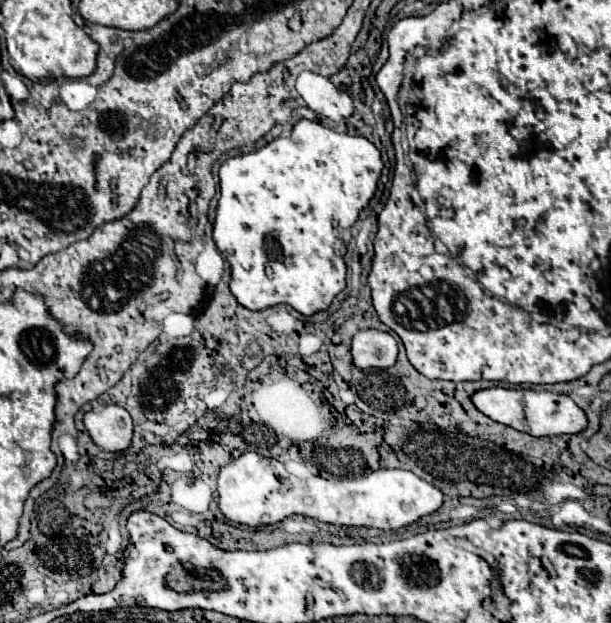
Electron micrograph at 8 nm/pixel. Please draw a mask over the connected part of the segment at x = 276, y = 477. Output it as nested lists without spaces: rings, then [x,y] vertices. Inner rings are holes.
[[[244,452],[226,466],[218,476],[220,510],[234,524],[266,526],[286,516],[304,514],[320,522],[340,526],[370,526],[380,530],[398,530],[418,518],[436,512],[444,494],[408,470],[376,470],[362,478],[327,479],[322,476],[296,478],[282,462],[258,452]]]

